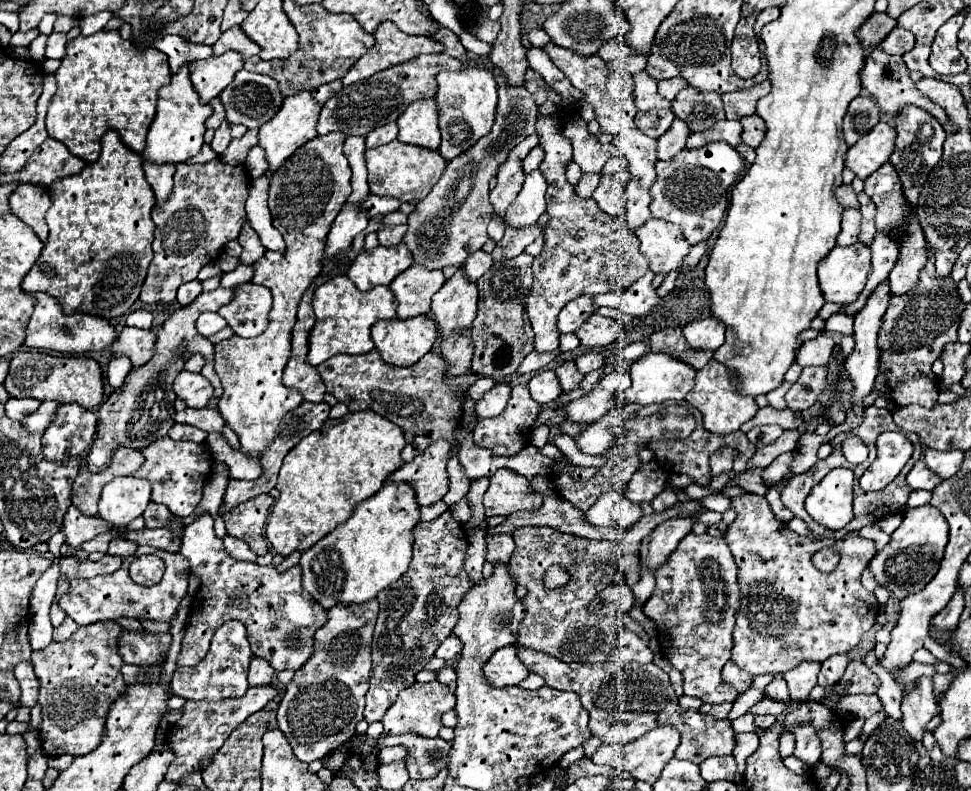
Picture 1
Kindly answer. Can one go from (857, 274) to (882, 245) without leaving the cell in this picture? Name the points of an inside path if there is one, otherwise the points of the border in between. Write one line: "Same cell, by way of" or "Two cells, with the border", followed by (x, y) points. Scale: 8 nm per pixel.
Two cells, with the border (845, 306), (856, 302), (861, 292), (865, 289), (868, 277), (872, 272), (870, 246)

